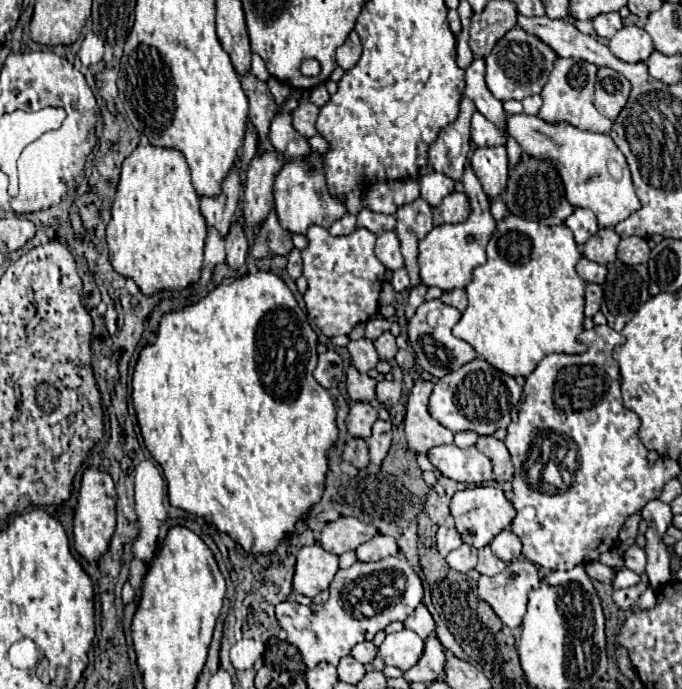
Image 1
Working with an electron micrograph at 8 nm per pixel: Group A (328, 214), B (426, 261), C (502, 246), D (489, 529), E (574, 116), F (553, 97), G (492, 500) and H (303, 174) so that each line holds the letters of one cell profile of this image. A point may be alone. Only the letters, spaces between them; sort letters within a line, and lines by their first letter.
A H
B
C
D G
E F

